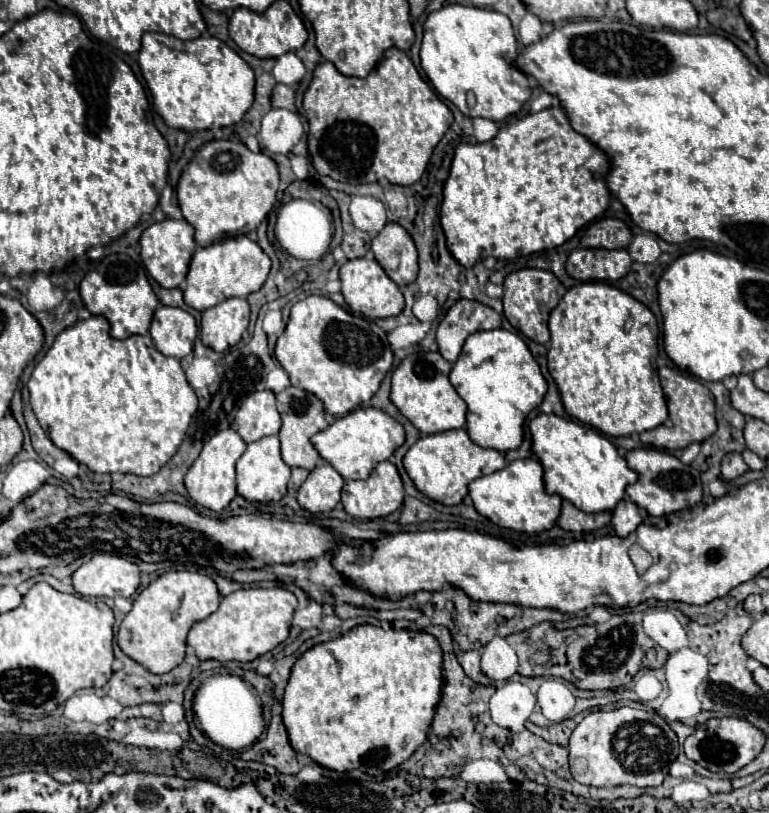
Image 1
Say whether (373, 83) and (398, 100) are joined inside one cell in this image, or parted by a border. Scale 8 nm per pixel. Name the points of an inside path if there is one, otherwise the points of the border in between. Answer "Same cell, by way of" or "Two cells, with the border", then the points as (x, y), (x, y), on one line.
Same cell, by way of (381, 98), (390, 100)

